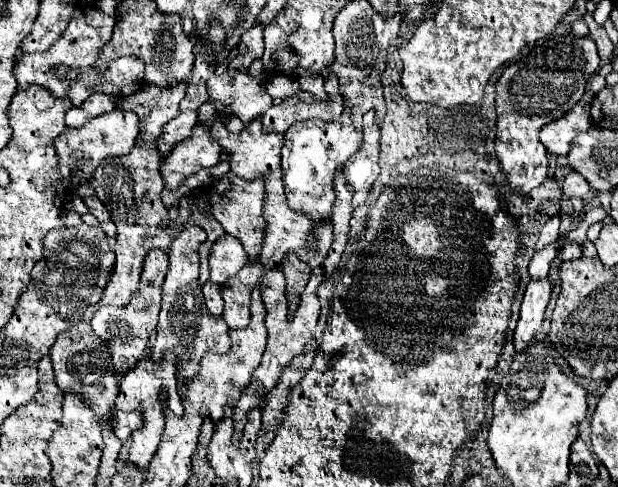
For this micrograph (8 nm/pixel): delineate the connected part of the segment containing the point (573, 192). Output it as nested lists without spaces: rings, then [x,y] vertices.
[[[569,172],[563,180],[563,194],[565,198],[571,198],[571,196],[581,196],[583,200],[587,200],[591,196],[591,188],[587,184],[587,180],[581,176],[581,174],[575,174],[575,172]]]

